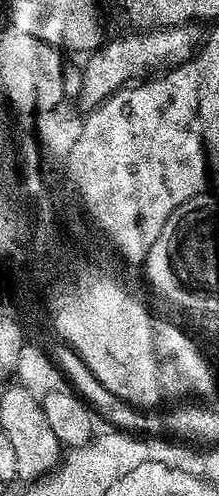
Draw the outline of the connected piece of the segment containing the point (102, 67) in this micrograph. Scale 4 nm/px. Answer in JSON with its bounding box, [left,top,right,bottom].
[79,22,203,110]

